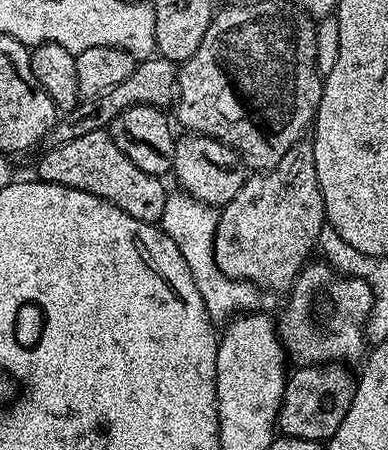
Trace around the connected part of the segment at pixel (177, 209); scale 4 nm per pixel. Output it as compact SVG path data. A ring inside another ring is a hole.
M169 193L166 208L159 220L159 227L178 244L178 252L182 252L182 260L186 260L186 268L190 268L190 276L194 276L194 284L198 284L198 292L202 292L202 300L208 309L208 317L213 323L224 324L241 312L252 312L257 309L256 302L243 294L241 283L226 278L214 260L214 236L218 210L215 206L187 193Z

